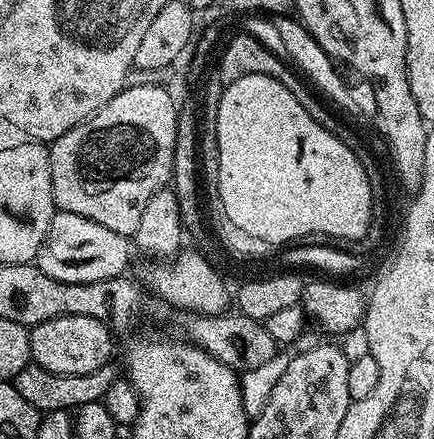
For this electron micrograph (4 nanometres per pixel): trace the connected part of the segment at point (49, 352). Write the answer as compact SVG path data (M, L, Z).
M57 317L53 321L38 323L30 328L31 358L34 366L49 369L49 373L93 373L93 369L101 369L106 363L112 362L111 338L112 332L107 324L93 317Z

